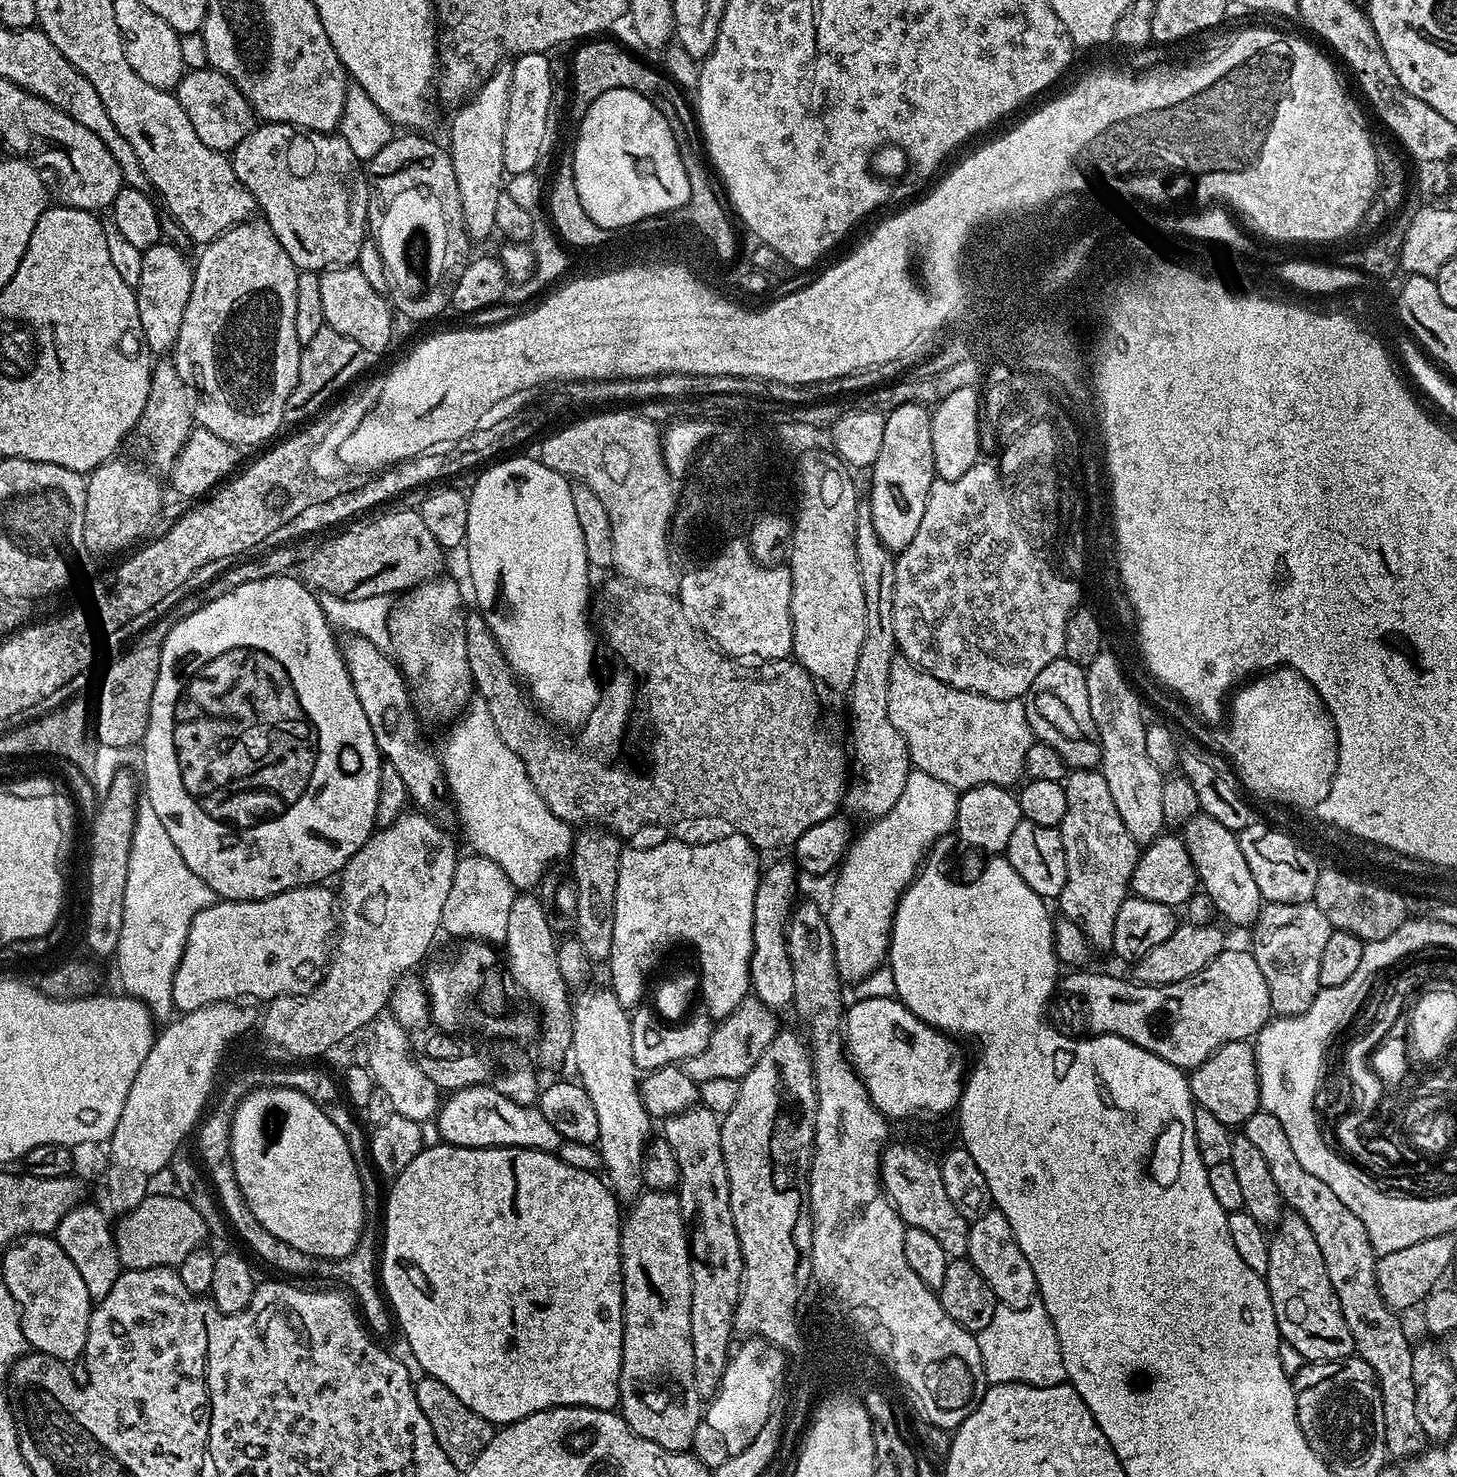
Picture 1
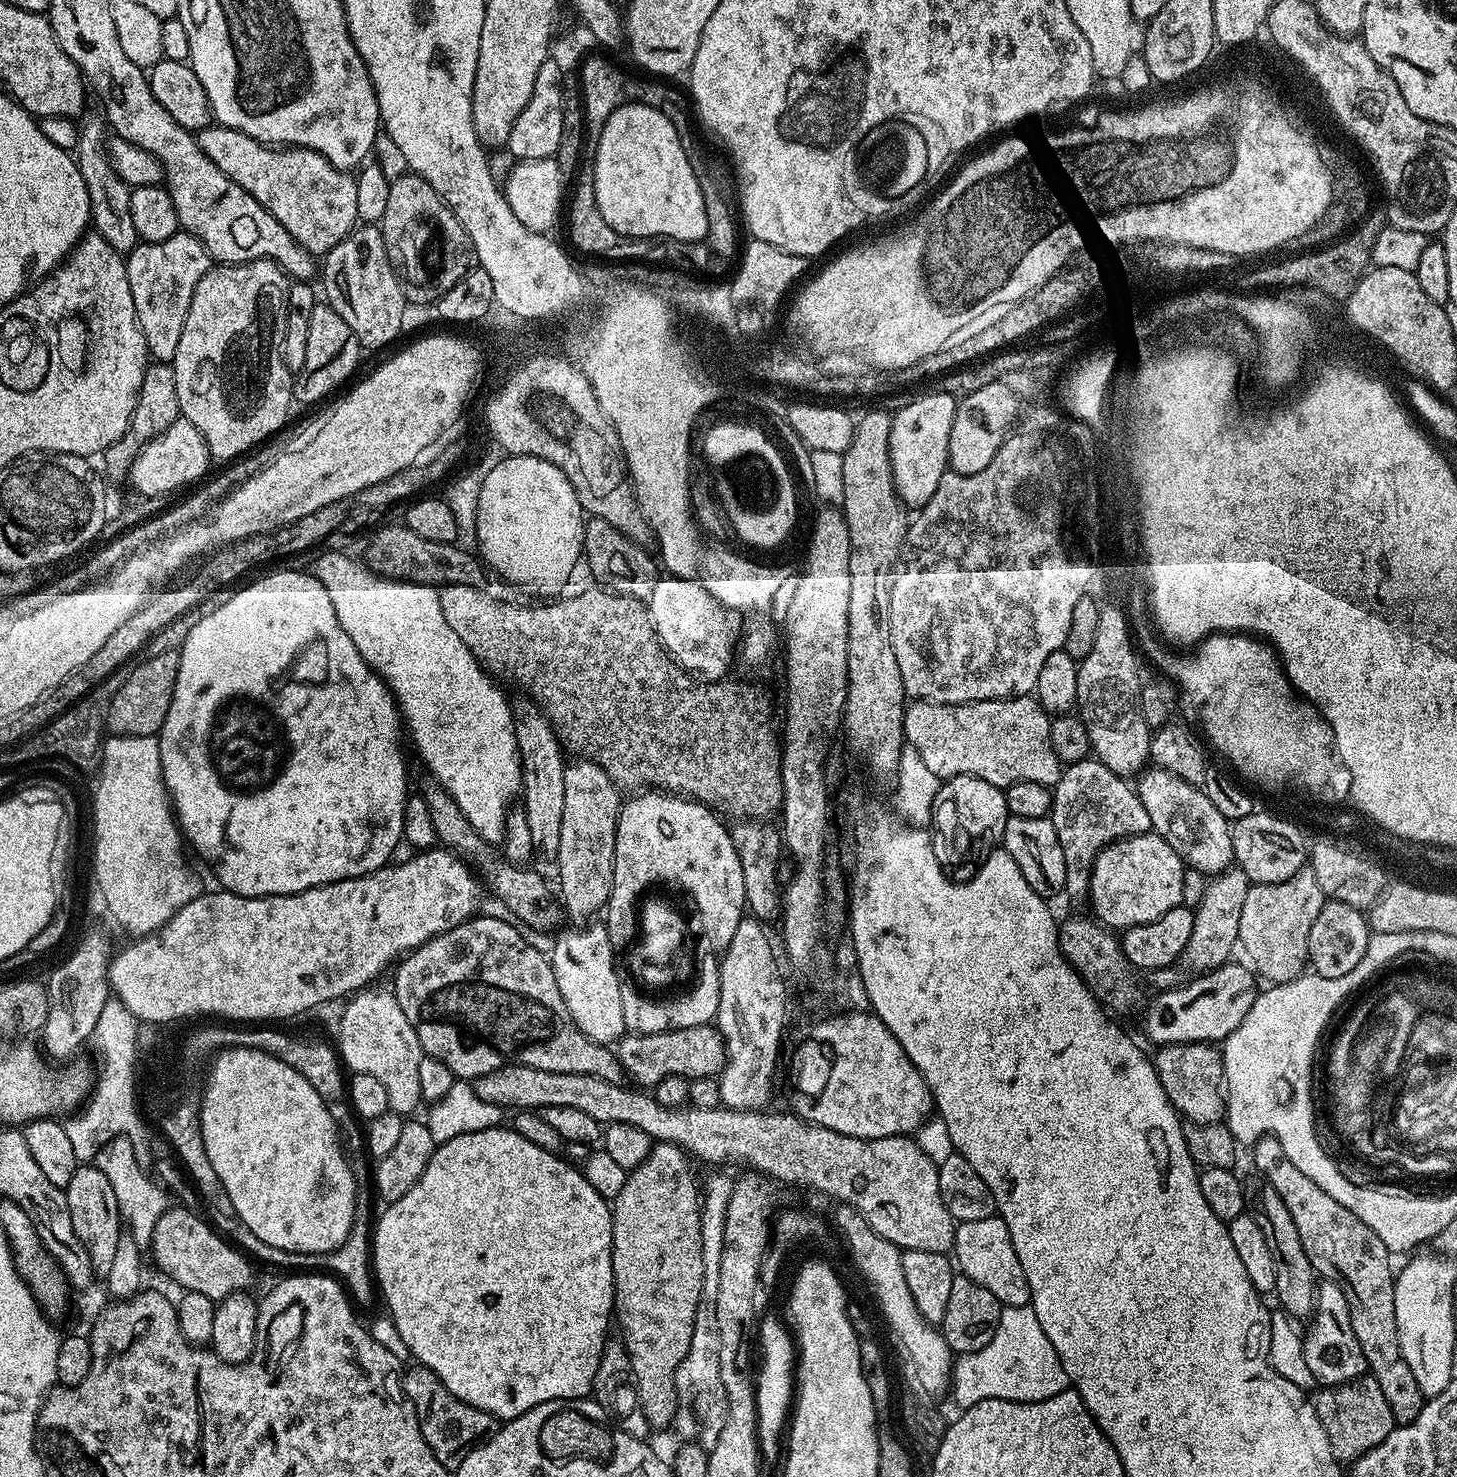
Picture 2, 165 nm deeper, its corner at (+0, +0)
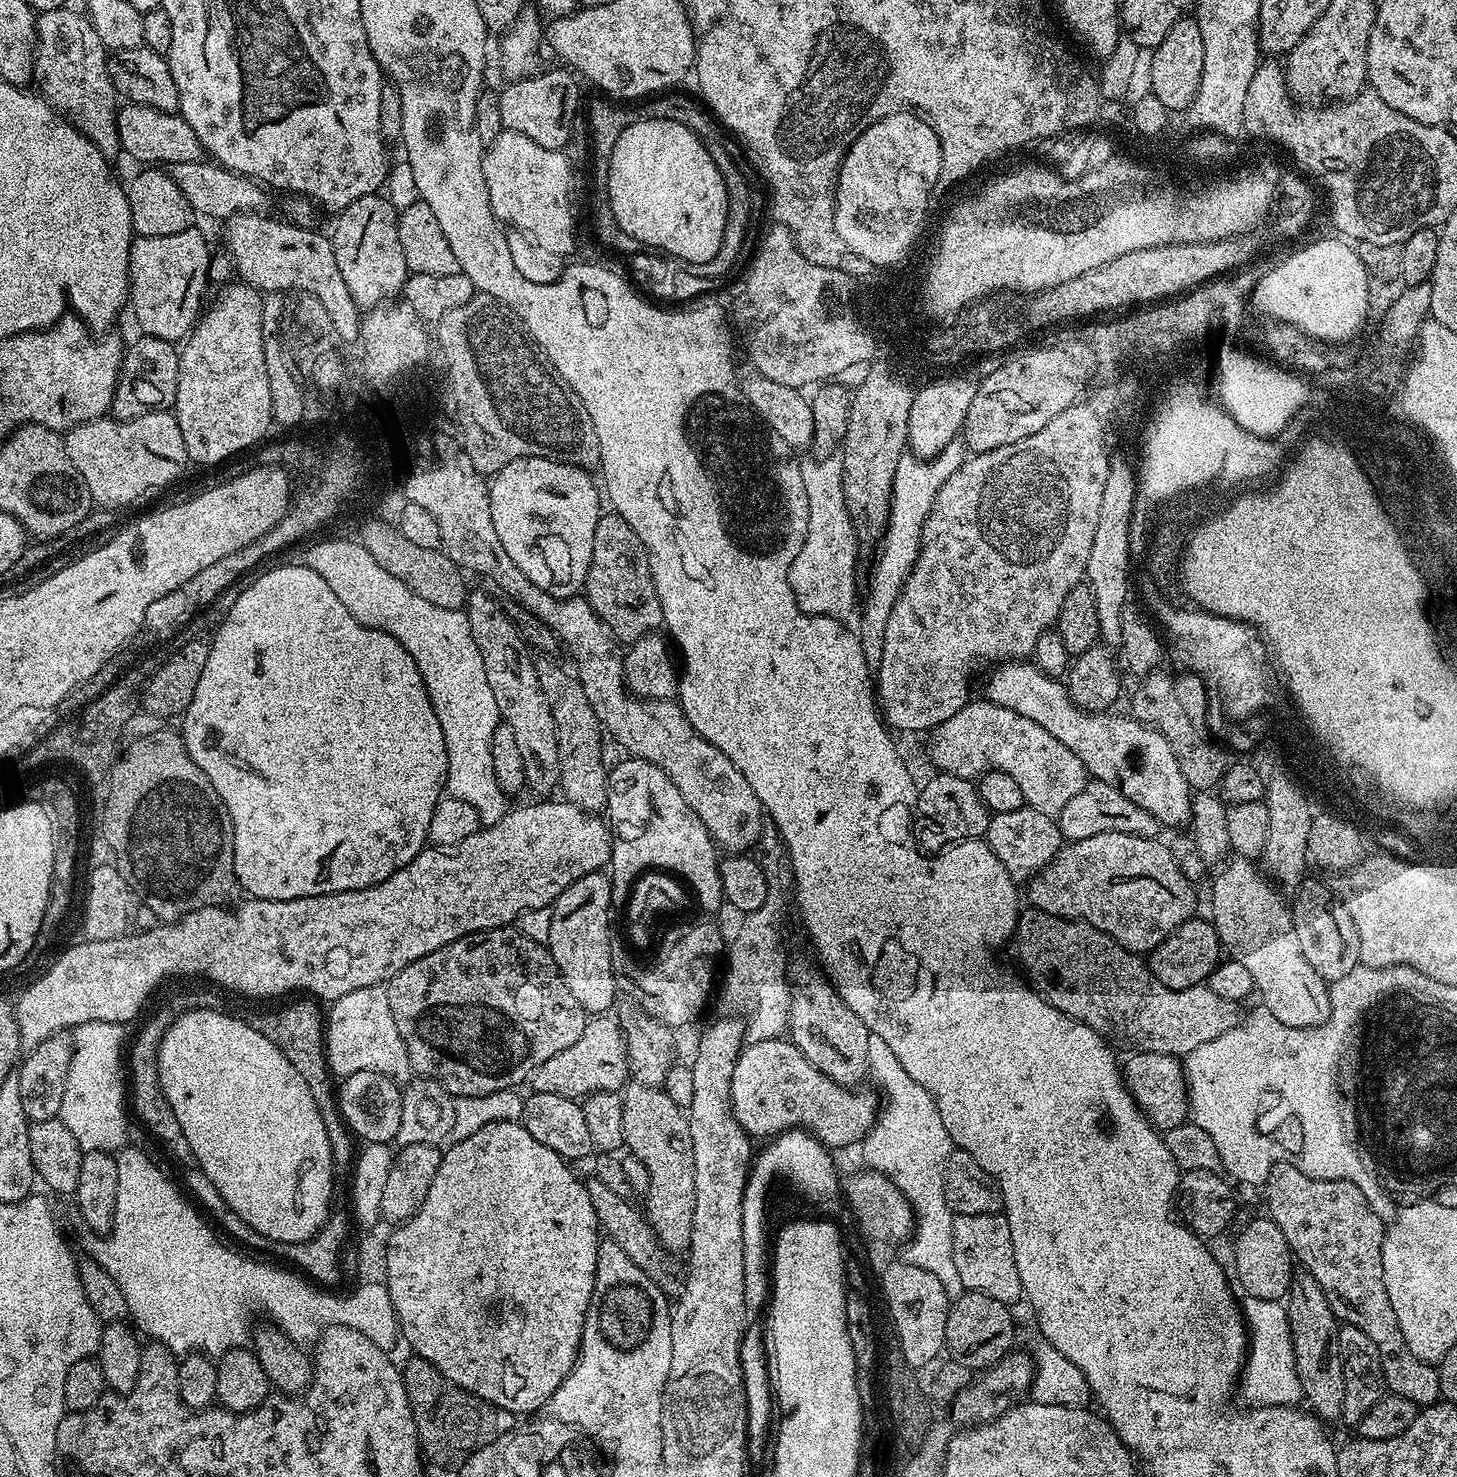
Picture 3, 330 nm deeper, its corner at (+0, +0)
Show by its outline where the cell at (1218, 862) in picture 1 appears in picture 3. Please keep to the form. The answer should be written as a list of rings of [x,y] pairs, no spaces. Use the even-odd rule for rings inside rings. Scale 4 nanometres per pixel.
[[[1004,662],[993,667],[988,676],[988,685],[985,686],[983,695],[989,704],[998,704],[1002,708],[1014,710],[1014,714],[1022,714],[1022,718],[1030,718],[1046,730],[1046,734],[1054,734],[1066,750],[1074,750],[1084,764],[1085,773],[1102,783],[1108,783],[1115,790],[1120,791],[1151,814],[1162,826],[1168,824],[1176,828],[1179,824],[1187,825],[1192,818],[1192,797],[1186,779],[1179,770],[1178,759],[1174,756],[1170,742],[1163,737],[1154,727],[1148,727],[1141,721],[1133,719],[1131,715],[1115,716],[1115,711],[1089,712],[1080,707],[1075,700],[1068,696],[1067,687],[1057,677],[1045,676],[1041,668],[1032,662]]]

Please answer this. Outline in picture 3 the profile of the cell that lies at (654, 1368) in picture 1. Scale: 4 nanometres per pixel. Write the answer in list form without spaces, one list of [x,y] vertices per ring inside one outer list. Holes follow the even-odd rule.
[[[632,1082],[623,1089],[622,1130],[627,1151],[638,1157],[649,1172],[649,1184],[642,1203],[642,1211],[660,1239],[660,1245],[673,1254],[687,1253],[692,1247],[692,1219],[694,1218],[694,1142],[690,1142],[690,1126],[685,1109],[666,1095],[663,1087],[651,1088]]]

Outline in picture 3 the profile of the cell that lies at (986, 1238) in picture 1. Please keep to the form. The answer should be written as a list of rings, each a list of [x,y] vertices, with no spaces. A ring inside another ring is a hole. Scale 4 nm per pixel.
[[[1002,1214],[953,1215],[952,1241],[954,1266],[958,1266],[958,1278],[965,1290],[990,1294],[990,1298],[1009,1306],[1023,1297],[1022,1278],[1018,1278],[1018,1266],[1014,1266],[1010,1226]]]

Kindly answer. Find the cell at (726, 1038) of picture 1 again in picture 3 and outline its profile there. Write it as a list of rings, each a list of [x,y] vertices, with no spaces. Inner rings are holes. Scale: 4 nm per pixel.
[[[596,1014],[585,1023],[578,1042],[566,1046],[566,1050],[546,1058],[542,1066],[533,1070],[530,1077],[532,1092],[562,1094],[562,1098],[579,1101],[591,1092],[620,1092],[629,1083],[628,1055],[624,1049],[624,1029],[611,1020],[611,1015]]]

